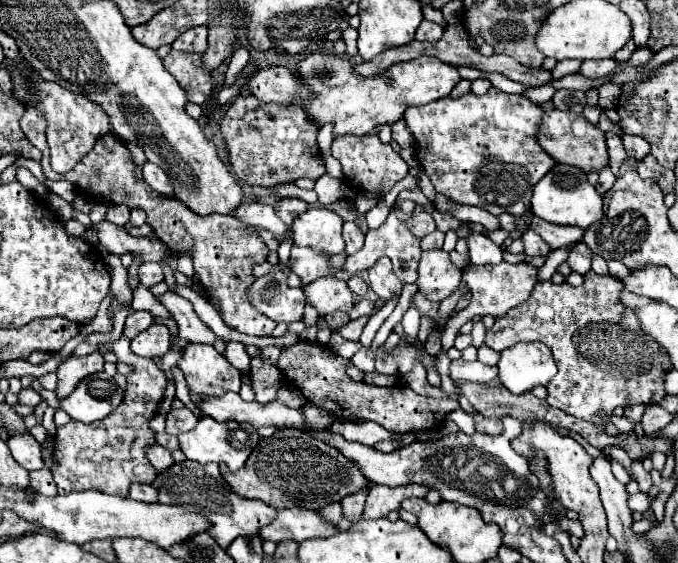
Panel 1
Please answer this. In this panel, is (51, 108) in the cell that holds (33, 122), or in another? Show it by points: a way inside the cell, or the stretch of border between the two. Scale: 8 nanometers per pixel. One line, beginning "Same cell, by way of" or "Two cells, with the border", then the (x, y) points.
Two cells, with the border (26, 106), (34, 107), (46, 119), (46, 138), (50, 149), (50, 164), (55, 173)

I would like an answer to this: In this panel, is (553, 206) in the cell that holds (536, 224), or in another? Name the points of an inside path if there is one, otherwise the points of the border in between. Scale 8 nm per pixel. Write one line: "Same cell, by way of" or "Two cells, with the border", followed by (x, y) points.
Two cells, with the border (534, 216), (538, 217), (539, 219), (542, 219), (543, 221), (554, 223), (555, 225), (575, 226), (585, 230)

